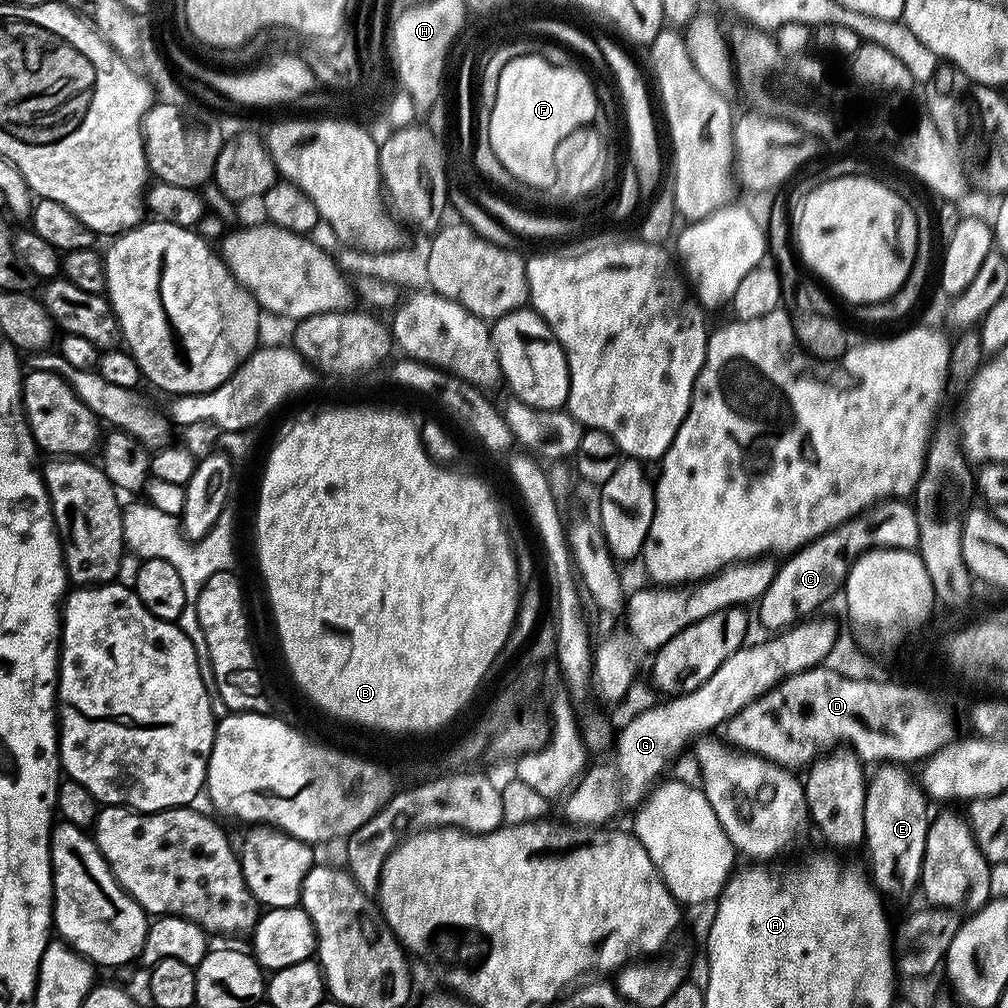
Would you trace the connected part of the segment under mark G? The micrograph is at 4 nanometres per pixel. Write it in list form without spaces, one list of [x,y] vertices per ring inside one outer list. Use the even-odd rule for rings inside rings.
[[[805,618],[773,635],[776,636],[773,640],[764,640],[761,644],[749,643],[739,648],[734,654],[730,654],[730,658],[726,658],[726,662],[722,662],[722,666],[718,666],[718,670],[714,670],[714,674],[710,674],[710,678],[706,678],[706,682],[702,682],[702,686],[698,686],[698,690],[690,690],[684,696],[665,699],[663,701],[665,704],[656,704],[653,708],[638,713],[615,737],[610,748],[612,757],[602,761],[601,764],[594,766],[592,764],[576,780],[571,791],[563,797],[565,816],[563,819],[572,826],[604,826],[609,823],[607,820],[612,820],[623,812],[631,813],[633,809],[643,804],[644,797],[665,775],[663,772],[667,770],[668,763],[684,747],[688,748],[697,738],[711,733],[713,731],[711,728],[719,729],[734,713],[741,712],[747,704],[769,692],[775,684],[781,684],[786,678],[805,672],[808,668],[823,665],[826,654],[830,654],[830,646],[834,646],[838,629],[832,620],[820,620],[817,624],[814,621],[815,619]]]

